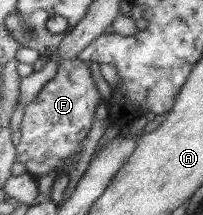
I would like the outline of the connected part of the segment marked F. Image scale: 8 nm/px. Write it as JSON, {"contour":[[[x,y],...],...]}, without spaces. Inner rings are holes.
{"contour":[[[75,56],[56,59],[56,72],[53,78],[48,80],[39,94],[27,104],[26,108],[23,108],[19,127],[20,138],[16,145],[16,161],[21,162],[25,166],[26,172],[35,178],[44,178],[53,169],[56,175],[68,174],[67,165],[79,153],[79,143],[87,135],[87,131],[93,123],[95,107],[103,102],[106,101],[97,93],[90,70],[82,60]]]}

